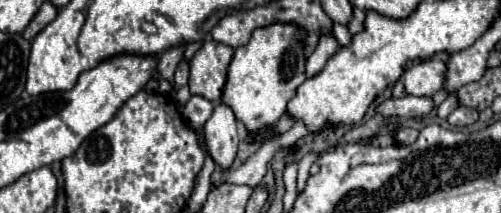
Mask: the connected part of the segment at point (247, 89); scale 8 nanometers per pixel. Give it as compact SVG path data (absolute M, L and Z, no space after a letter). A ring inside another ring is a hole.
M274 23L272 27L256 29L248 45L234 51L220 103L234 111L236 121L246 127L248 135L260 135L274 125L286 113L286 105L296 89L304 83L306 57L302 39L304 31L294 23Z

